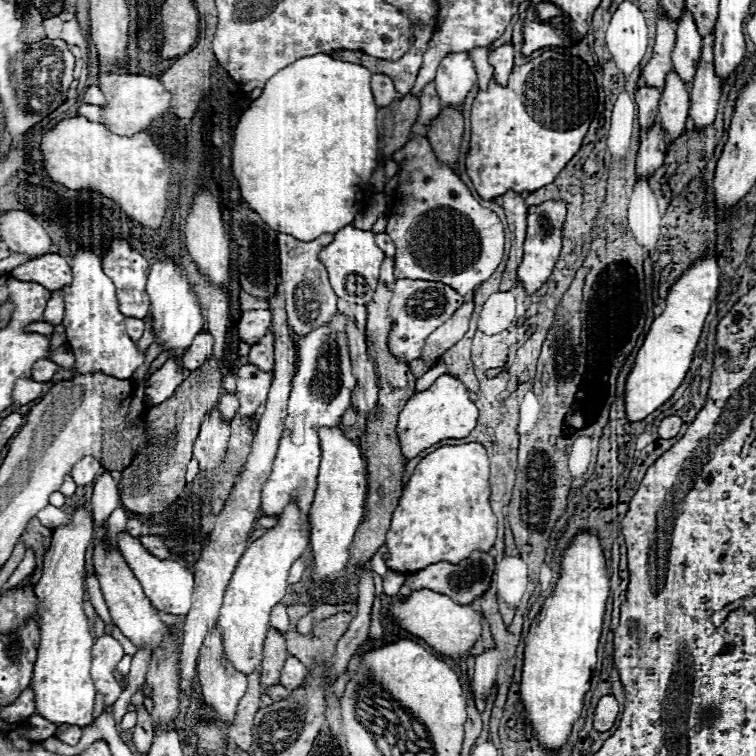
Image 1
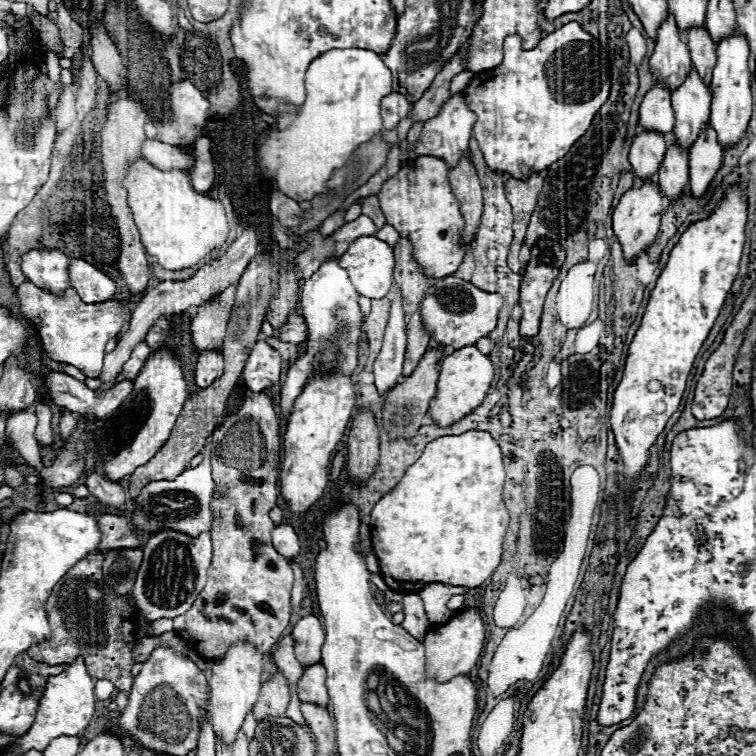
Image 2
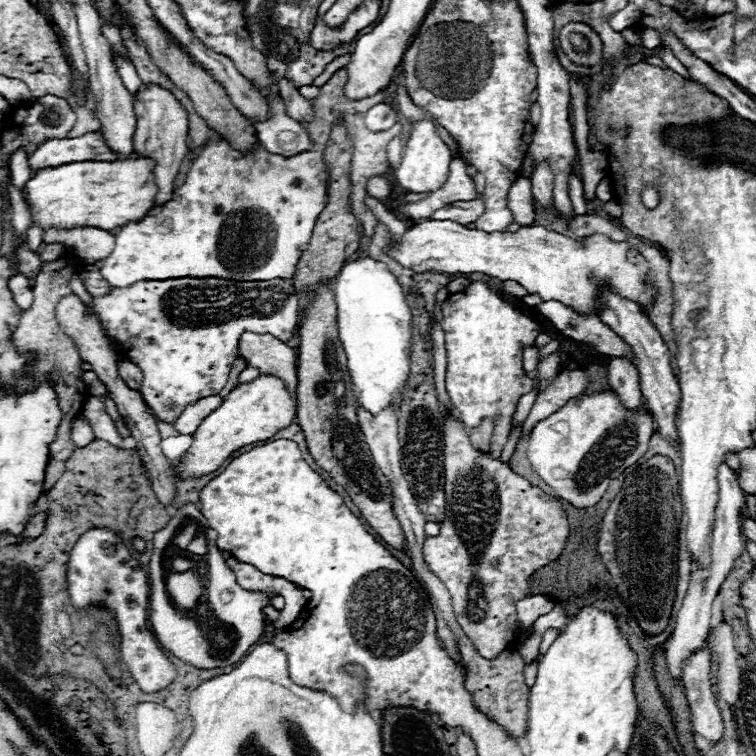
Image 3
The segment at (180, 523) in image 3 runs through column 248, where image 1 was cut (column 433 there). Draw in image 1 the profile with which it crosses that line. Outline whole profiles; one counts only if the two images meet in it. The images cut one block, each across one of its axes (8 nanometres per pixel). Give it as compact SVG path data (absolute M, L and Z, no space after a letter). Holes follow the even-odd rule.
M416 590L412 596L404 598L402 602L394 602L388 606L388 612L392 614L394 622L408 630L410 634L422 638L426 644L430 644L436 652L442 656L450 656L458 662L466 660L466 652L474 646L474 642L480 638L480 618L476 604L456 604L444 594L436 594L432 590Z

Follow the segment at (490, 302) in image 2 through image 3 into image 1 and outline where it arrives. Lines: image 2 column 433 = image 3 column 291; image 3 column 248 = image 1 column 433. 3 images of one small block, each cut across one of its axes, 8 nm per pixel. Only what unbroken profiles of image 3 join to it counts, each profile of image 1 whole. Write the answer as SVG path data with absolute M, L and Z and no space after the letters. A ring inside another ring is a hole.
M404 278L404 280L396 280L392 292L394 296L390 302L390 316L394 326L390 332L390 350L402 362L412 362L420 358L424 340L464 304L464 298L454 288L448 288L446 284L440 282Z

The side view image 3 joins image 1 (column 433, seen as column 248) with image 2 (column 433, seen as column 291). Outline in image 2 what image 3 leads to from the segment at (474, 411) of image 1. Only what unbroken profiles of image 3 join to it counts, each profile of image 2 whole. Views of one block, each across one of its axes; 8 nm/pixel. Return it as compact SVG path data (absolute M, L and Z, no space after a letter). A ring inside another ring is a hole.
M464 346L464 348L456 350L452 356L446 356L442 360L436 394L430 400L430 408L428 408L432 424L436 424L440 428L448 428L448 426L460 422L472 410L476 410L482 404L482 400L486 398L492 378L494 378L494 366L488 360L488 356L482 354L476 346Z

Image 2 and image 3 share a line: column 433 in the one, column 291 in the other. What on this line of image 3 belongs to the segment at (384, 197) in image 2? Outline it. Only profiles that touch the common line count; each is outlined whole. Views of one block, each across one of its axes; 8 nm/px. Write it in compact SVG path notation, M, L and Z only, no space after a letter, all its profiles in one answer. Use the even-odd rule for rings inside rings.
M224 138L206 142L190 164L186 182L174 190L174 198L166 202L154 216L142 222L124 224L114 236L114 250L102 260L100 274L112 288L128 288L142 280L168 278L228 278L240 282L252 280L288 280L296 272L296 264L306 250L316 218L326 204L326 180L322 152L310 150L298 156L274 156L262 146L242 154Z

